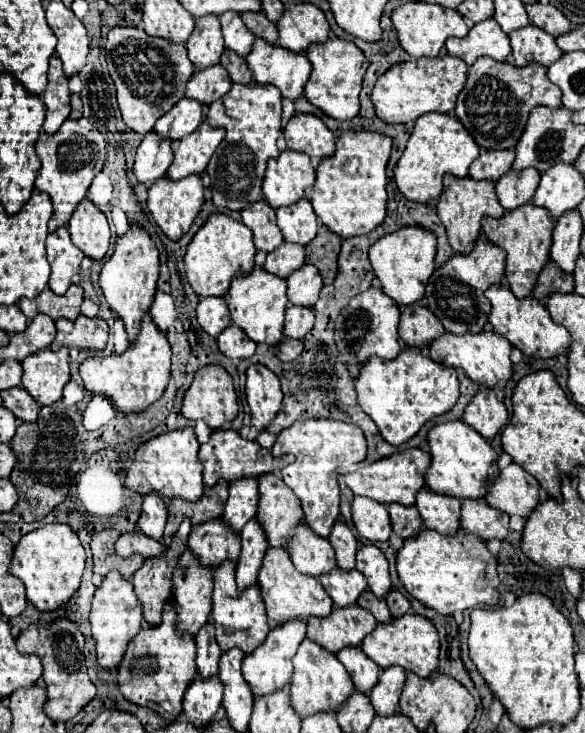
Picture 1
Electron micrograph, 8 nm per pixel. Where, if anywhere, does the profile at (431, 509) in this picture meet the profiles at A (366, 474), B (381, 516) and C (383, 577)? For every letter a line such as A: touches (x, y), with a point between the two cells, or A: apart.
A: touches (416, 495)
B: apart
C: apart

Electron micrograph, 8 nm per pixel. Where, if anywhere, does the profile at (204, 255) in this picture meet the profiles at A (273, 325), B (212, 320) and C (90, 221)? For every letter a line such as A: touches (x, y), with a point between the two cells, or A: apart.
A: touches (236, 277)
B: touches (213, 296)
C: apart

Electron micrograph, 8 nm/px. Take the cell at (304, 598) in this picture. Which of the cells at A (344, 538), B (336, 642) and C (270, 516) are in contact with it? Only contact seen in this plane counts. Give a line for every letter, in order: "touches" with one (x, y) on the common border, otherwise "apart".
A: apart
B: touches (320, 617)
C: touches (278, 547)

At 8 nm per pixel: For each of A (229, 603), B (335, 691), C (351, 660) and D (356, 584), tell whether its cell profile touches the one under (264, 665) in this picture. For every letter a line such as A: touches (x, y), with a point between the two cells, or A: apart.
A: touches (259, 644)
B: touches (292, 662)
C: apart
D: apart

